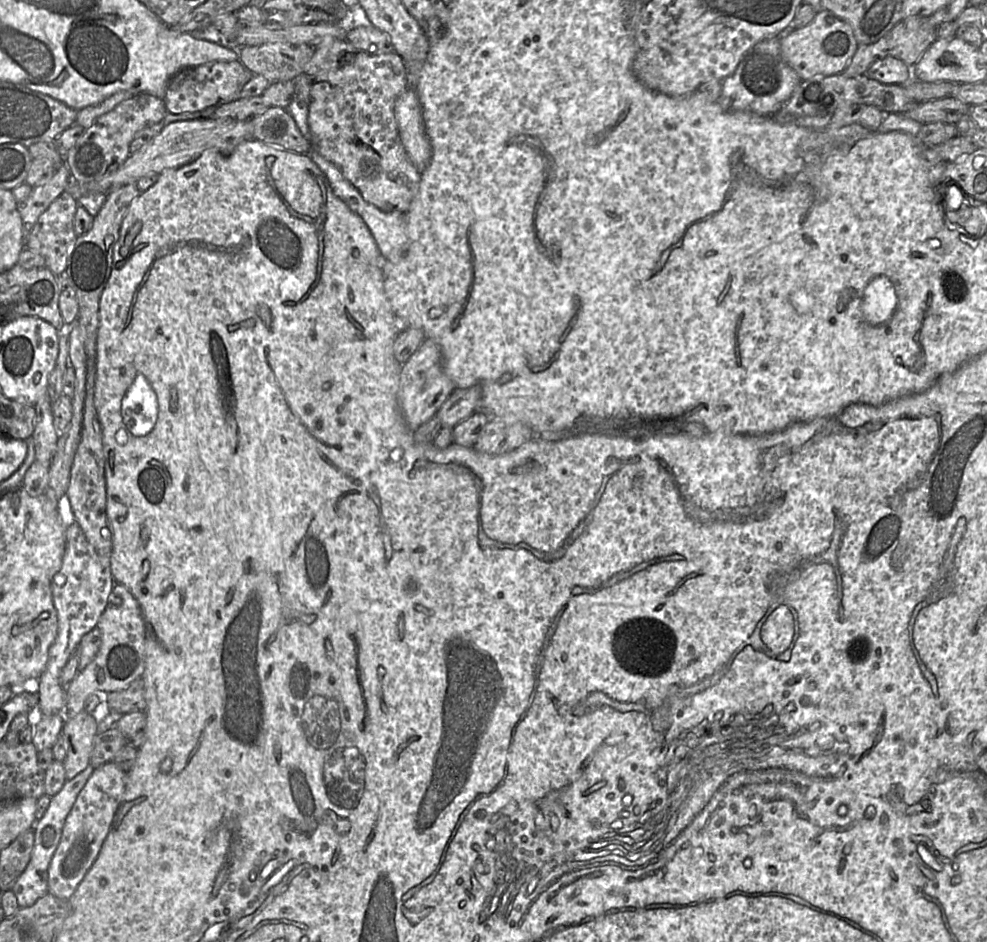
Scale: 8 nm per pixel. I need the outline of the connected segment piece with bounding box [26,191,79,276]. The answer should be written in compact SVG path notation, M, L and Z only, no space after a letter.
M64 191L40 215L26 240L26 248L43 256L45 267L56 276L65 273L72 248L77 239L74 231L74 217L78 206L76 198L71 193Z

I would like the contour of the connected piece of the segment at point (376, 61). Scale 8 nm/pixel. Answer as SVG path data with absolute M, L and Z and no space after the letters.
M360 52L355 59L349 64L333 69L324 73L320 73L312 77L310 87L310 101L308 105L307 124L309 128L309 139L312 142L312 151L316 151L321 157L335 164L353 186L355 186L364 200L375 205L378 209L384 212L404 212L406 213L418 193L421 181L421 172L411 162L407 155L398 132L398 124L396 121L394 106L396 99L409 87L406 64L404 59L397 53L390 54L369 54Z

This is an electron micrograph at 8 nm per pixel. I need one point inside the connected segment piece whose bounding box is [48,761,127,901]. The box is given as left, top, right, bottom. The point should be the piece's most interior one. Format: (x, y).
(87, 826)

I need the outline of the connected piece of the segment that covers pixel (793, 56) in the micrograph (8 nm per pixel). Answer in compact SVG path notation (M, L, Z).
M825 9L819 10L807 26L789 29L780 36L781 56L801 80L841 74L858 46L851 26Z

